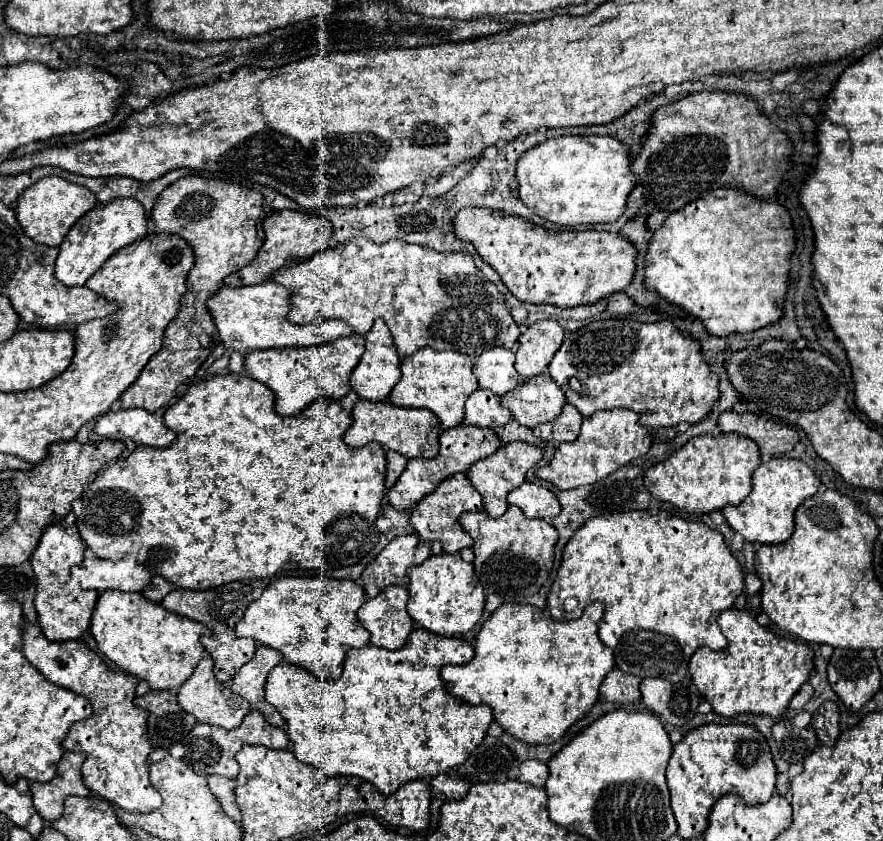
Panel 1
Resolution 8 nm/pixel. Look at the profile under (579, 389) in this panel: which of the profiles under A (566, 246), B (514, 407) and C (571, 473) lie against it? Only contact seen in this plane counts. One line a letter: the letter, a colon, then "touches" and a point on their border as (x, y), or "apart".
A: apart
B: touches (558, 386)
C: touches (626, 409)

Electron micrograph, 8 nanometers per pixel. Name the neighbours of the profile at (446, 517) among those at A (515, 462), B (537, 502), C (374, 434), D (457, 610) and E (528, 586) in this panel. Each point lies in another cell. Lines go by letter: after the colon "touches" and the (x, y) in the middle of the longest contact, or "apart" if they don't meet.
A: touches (475, 490)
B: apart
C: apart
D: touches (451, 553)
E: touches (462, 526)

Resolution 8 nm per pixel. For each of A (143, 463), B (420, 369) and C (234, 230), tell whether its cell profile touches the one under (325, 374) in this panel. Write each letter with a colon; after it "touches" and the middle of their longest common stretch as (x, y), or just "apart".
A: touches (273, 397)
B: apart
C: apart

